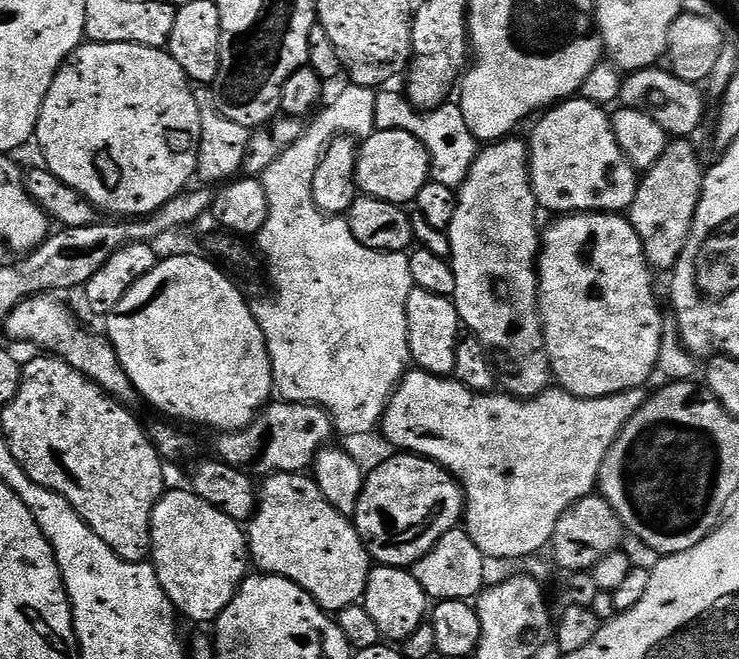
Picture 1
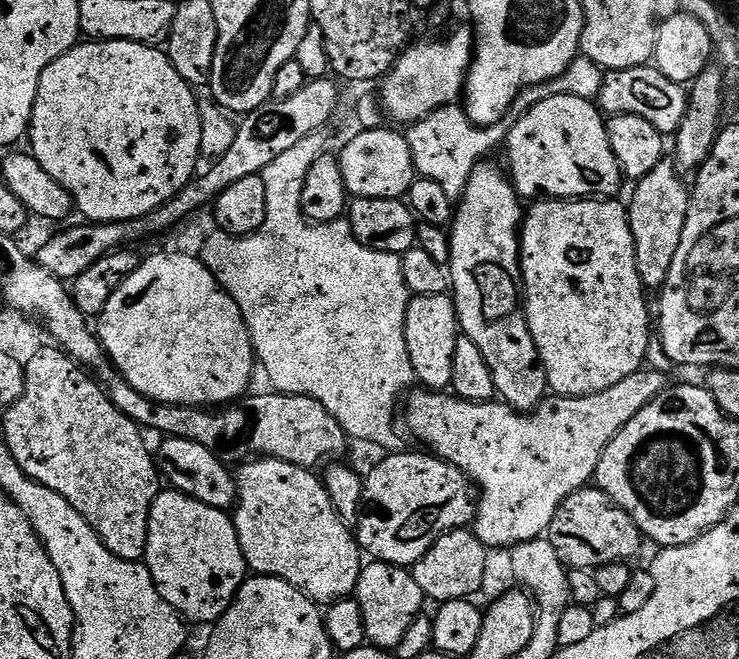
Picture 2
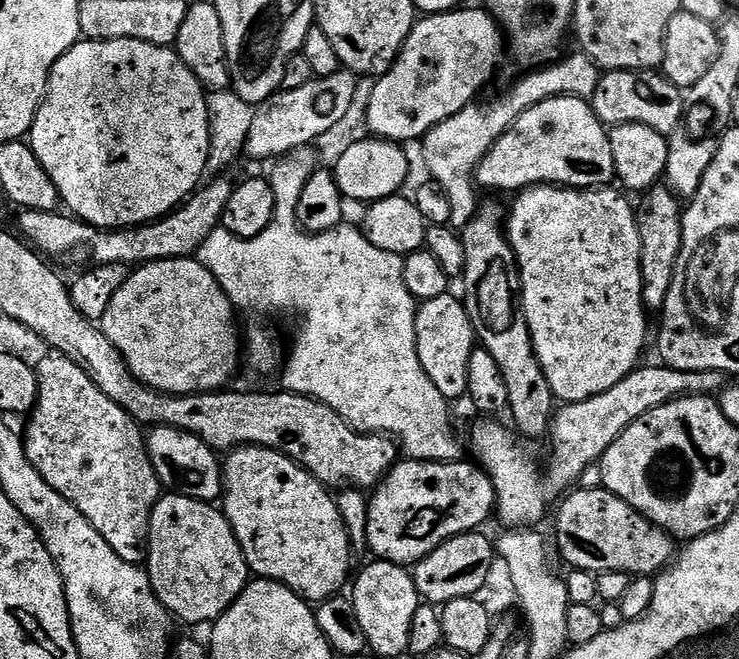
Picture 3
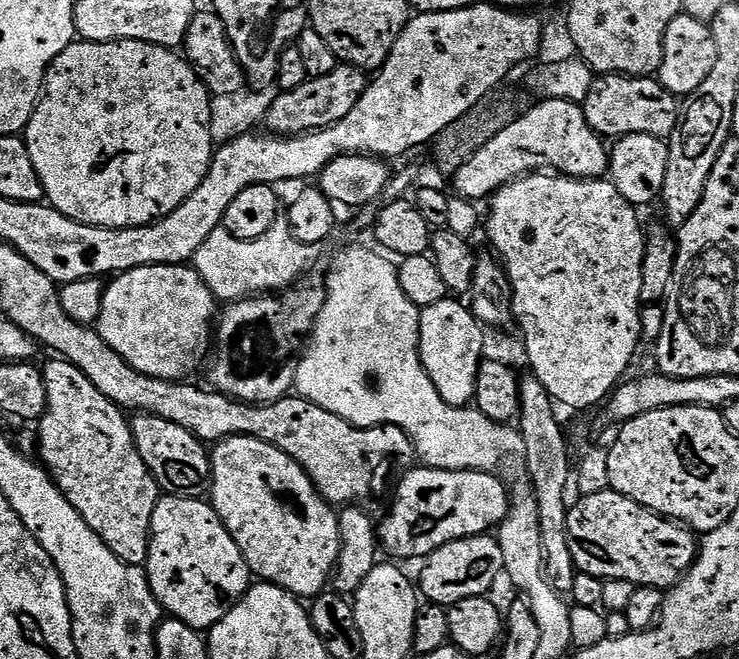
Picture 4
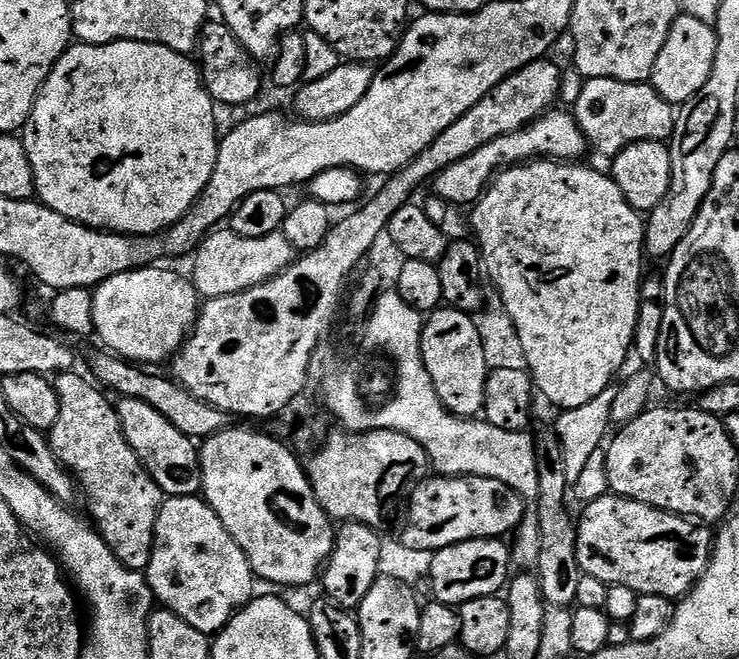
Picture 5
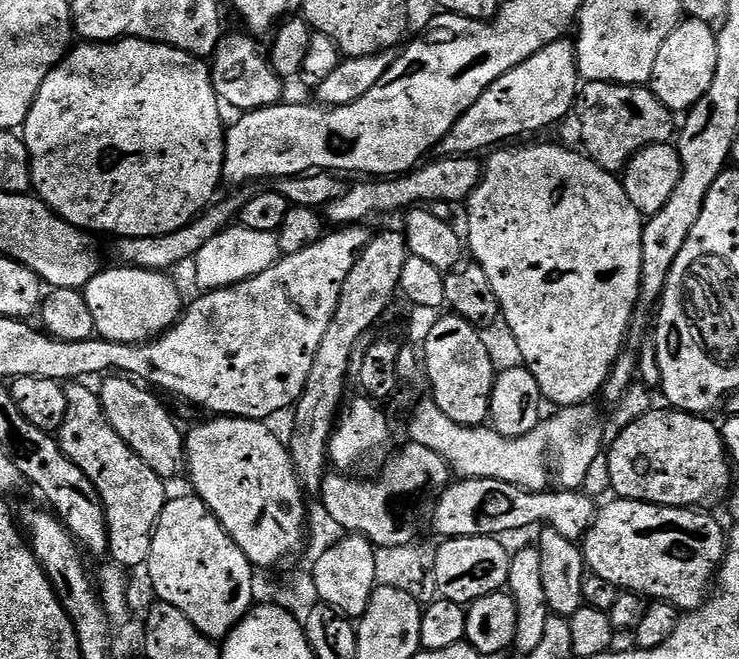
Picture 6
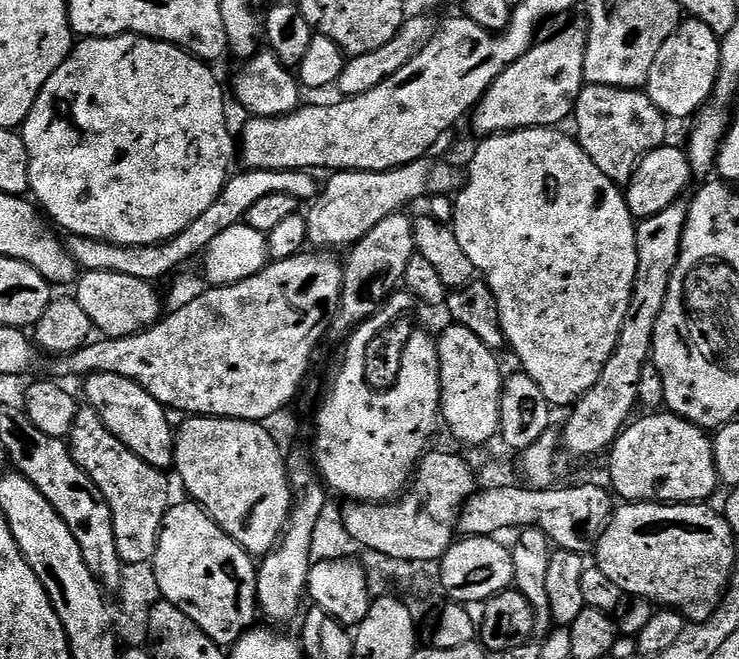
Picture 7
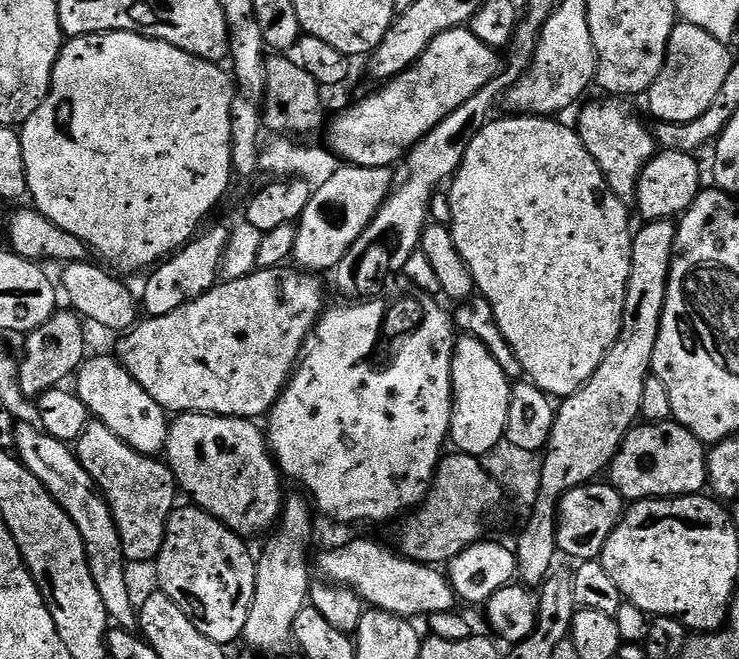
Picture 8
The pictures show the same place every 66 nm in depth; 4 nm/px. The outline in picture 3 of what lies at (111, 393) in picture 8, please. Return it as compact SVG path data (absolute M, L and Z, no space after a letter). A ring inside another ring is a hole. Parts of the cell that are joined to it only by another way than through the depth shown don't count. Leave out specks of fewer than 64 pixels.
M152 428L147 433L148 457L161 485L169 493L205 502L216 502L224 494L224 473L217 453L194 434L177 428Z

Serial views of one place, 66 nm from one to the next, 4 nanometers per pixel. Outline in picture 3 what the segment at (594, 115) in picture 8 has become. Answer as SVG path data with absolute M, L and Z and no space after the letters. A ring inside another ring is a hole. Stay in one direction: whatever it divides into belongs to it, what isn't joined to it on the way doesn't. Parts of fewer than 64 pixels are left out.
M608 70L601 75L598 90L590 101L594 114L606 126L641 124L650 130L670 134L680 125L684 97L667 78L656 70Z

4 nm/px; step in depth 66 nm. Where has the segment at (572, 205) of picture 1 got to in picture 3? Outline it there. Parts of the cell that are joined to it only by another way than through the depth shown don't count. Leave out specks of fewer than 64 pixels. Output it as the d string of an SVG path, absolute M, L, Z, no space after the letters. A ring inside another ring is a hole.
M555 96L538 102L518 122L514 122L494 142L492 149L482 158L476 168L475 183L481 189L497 188L500 192L519 194L525 188L537 186L559 186L561 188L579 188L591 190L611 185L616 180L614 154L610 150L609 129L594 114L591 103L577 96Z

